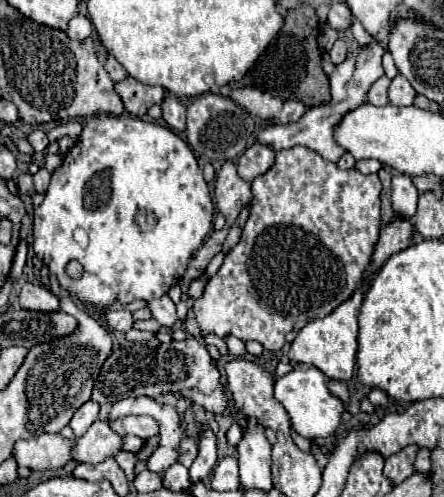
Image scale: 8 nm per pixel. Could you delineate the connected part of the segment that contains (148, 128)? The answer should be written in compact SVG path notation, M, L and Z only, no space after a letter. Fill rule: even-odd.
M127 113L117 115L117 117L115 115L97 115L97 117L87 119L79 141L75 143L73 149L69 149L65 153L61 167L57 167L51 175L51 183L49 183L49 189L45 193L45 199L43 199L41 207L35 209L35 227L33 227L35 243L33 243L33 249L35 249L37 257L49 267L49 271L57 277L57 281L63 289L67 289L73 297L81 299L83 303L93 305L97 309L103 309L103 307L113 305L115 301L119 301L121 305L127 305L135 299L149 301L149 299L165 295L183 277L189 259L193 257L195 249L199 249L203 245L203 239L207 237L211 227L213 227L213 203L211 203L209 187L203 179L203 171L199 169L191 147L181 137L177 137L173 131L169 131L167 127L163 127L159 123L149 123L149 121L143 121L139 117L131 117ZM73 259L83 265L83 275L77 281L65 273L67 263Z

